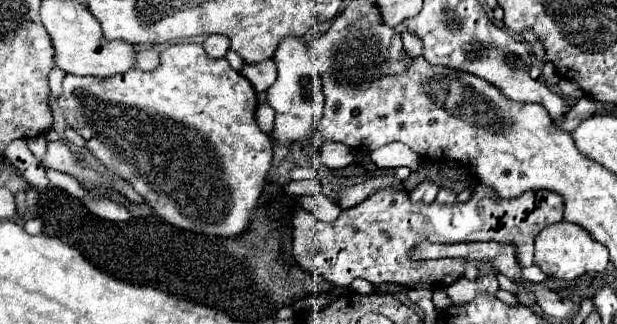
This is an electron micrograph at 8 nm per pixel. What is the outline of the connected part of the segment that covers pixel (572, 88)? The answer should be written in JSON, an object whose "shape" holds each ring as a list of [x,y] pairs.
{"shape":[[[562,78],[558,85],[566,96],[574,99],[580,99],[584,96],[584,91],[573,80]]]}

